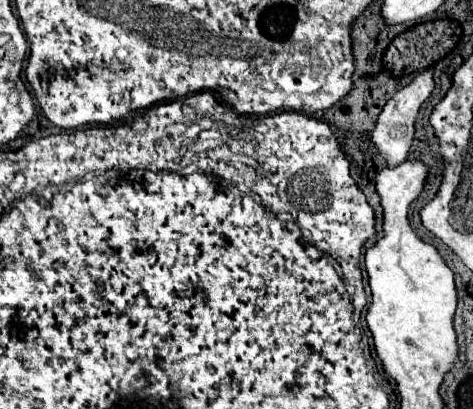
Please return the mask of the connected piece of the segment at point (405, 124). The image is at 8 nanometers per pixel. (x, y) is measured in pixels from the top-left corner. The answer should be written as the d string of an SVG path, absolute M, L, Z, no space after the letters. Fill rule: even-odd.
M421 71L409 85L405 85L403 89L399 89L381 109L377 121L375 121L375 129L371 133L371 141L375 143L379 155L385 159L387 167L399 165L407 159L409 147L411 147L411 139L413 139L413 123L415 117L419 113L421 103L431 95L433 91L433 73L431 71Z

